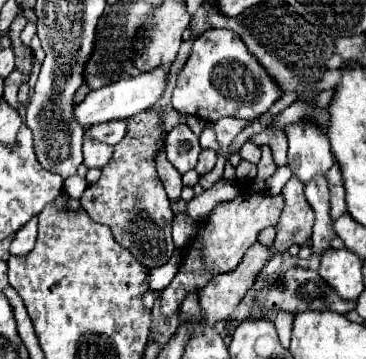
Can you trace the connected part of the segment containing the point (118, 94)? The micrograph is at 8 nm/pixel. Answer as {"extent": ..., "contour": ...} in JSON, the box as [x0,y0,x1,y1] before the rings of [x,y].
{"extent":[76,68,170,128],"contour":[[[154,68],[154,70],[148,70],[148,72],[140,72],[136,76],[120,78],[116,82],[112,82],[112,84],[106,84],[102,88],[98,88],[98,90],[92,90],[84,98],[84,102],[76,104],[76,120],[84,128],[100,124],[100,122],[106,122],[106,120],[128,120],[130,116],[152,108],[160,100],[160,96],[166,90],[168,78],[170,78],[170,70]]]}

